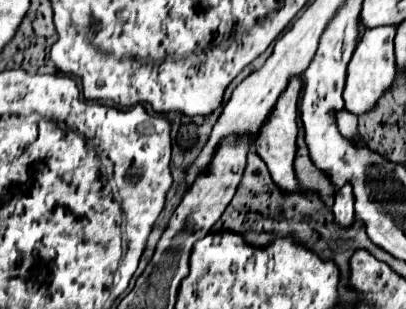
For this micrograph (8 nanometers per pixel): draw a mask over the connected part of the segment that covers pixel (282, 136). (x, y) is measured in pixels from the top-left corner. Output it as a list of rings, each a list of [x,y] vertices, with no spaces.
[[[293,80],[289,84],[289,88],[283,92],[283,96],[275,102],[275,112],[271,114],[271,118],[263,124],[263,128],[259,130],[257,136],[257,154],[265,160],[275,184],[285,190],[285,192],[297,192],[299,190],[299,180],[293,172],[293,158],[295,158],[295,140],[297,140],[297,98],[299,98],[299,90],[301,90],[301,80]]]

